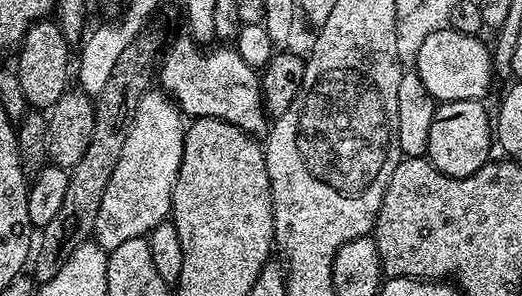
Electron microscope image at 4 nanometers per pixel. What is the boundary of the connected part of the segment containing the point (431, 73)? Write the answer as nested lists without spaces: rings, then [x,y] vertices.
[[[454,28],[437,29],[431,35],[425,37],[421,50],[413,63],[414,73],[421,76],[421,84],[429,88],[436,103],[452,102],[453,100],[483,100],[491,90],[493,83],[493,50],[490,45],[482,42],[482,37],[473,34],[463,34]]]

